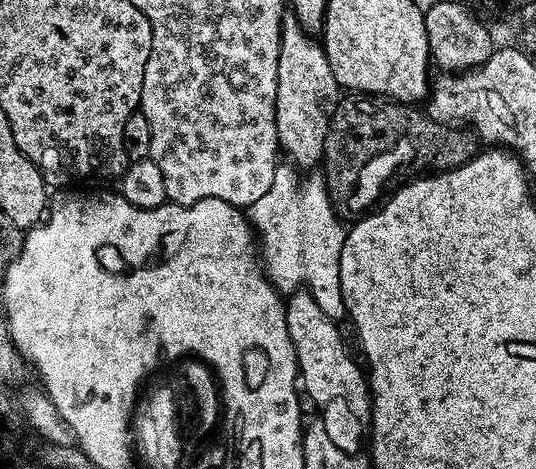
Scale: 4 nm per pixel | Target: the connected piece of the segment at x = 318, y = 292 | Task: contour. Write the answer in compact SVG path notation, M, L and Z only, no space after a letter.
M291 164L277 165L268 191L247 207L248 221L258 239L262 269L277 290L295 292L305 286L326 316L340 320L346 314L340 283L346 226L328 199L323 177L312 172L304 183L300 183L296 174L299 174L297 167Z

